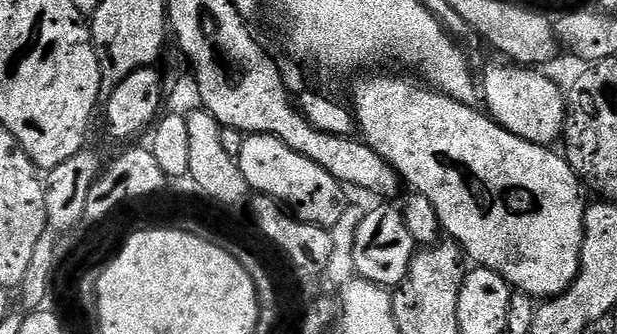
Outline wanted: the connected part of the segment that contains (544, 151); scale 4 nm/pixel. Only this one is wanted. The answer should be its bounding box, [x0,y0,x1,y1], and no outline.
[353,75,589,298]

